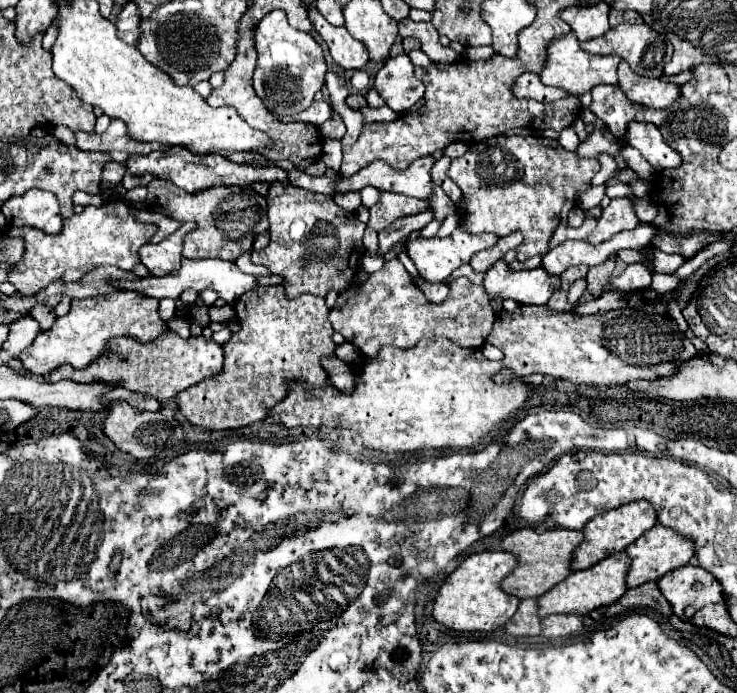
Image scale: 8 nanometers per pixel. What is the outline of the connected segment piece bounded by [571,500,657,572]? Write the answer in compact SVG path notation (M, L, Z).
M637 500L633 504L627 504L627 506L621 506L617 510L607 510L607 512L597 514L583 528L583 542L573 552L571 570L573 572L585 570L585 568L601 562L603 558L607 558L609 554L625 550L631 542L635 542L641 534L645 534L647 530L651 530L657 524L655 518L657 518L657 514L653 512L653 506L649 502L643 502L643 500Z

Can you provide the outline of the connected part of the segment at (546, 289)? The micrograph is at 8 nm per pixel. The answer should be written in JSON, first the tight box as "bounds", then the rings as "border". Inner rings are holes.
{"bounds":[485,260,561,304],"border":[[[499,260],[485,272],[485,292],[489,298],[511,298],[517,304],[547,304],[559,286],[561,278],[549,274],[541,266],[535,270],[511,272],[509,266]]]}

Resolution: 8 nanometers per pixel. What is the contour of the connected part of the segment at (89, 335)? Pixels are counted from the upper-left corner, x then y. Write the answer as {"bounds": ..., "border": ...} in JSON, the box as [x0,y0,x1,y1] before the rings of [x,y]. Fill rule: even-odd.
{"bounds":[17,292,167,376],"border":[[[109,292],[109,296],[105,294],[105,296],[83,298],[83,300],[75,298],[71,302],[69,314],[57,318],[49,330],[39,332],[35,336],[33,344],[29,348],[25,348],[25,352],[21,352],[17,356],[17,360],[23,364],[25,372],[35,374],[35,376],[45,376],[63,364],[71,364],[77,370],[85,368],[93,358],[97,358],[99,354],[105,354],[109,350],[109,338],[113,338],[113,336],[131,336],[141,342],[151,342],[159,334],[163,334],[167,328],[165,322],[157,316],[157,304],[159,304],[157,300],[145,300],[145,296],[129,296],[129,292]]]}

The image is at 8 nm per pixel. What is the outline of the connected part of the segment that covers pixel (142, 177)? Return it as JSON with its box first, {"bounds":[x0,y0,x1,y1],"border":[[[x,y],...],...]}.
{"bounds":[121,172,155,190],"border":[[[127,172],[121,184],[123,184],[127,190],[131,190],[131,188],[135,188],[135,186],[147,186],[153,178],[155,178],[155,176],[149,174],[149,172],[143,172],[143,174],[131,174],[131,172]]]}

